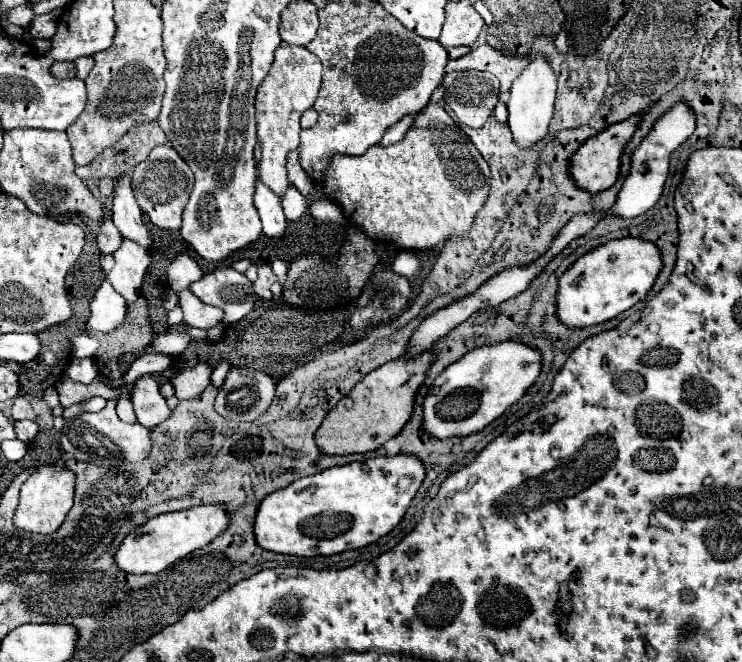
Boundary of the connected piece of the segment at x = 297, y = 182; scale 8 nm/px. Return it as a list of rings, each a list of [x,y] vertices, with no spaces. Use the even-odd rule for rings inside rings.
[[[291,151],[291,155],[287,157],[287,173],[289,173],[289,181],[307,197],[313,189],[313,179],[305,173],[305,169],[301,167],[301,161],[299,161],[299,153],[297,151]]]

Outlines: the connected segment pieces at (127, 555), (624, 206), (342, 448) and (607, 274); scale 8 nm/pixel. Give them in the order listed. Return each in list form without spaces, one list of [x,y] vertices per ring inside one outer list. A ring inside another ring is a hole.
[[[219,503],[157,515],[123,539],[121,547],[115,553],[115,561],[119,569],[127,573],[159,573],[177,559],[183,559],[195,549],[201,549],[211,543],[227,529],[229,521],[229,511]]]
[[[677,103],[669,113],[665,113],[651,129],[651,133],[641,141],[641,145],[633,151],[633,161],[631,161],[631,173],[625,179],[617,205],[611,209],[615,215],[631,219],[637,215],[643,215],[649,211],[661,197],[665,181],[669,177],[669,157],[671,153],[695,131],[695,115],[685,103]]]
[[[433,349],[421,351],[417,355],[401,355],[369,375],[365,375],[325,417],[317,429],[317,445],[329,455],[349,455],[367,453],[381,447],[385,441],[395,437],[405,423],[411,419],[413,403],[419,387],[423,385],[427,371],[435,361]]]
[[[639,237],[611,239],[579,257],[559,279],[557,315],[567,327],[589,327],[617,317],[643,301],[663,269],[661,249]]]

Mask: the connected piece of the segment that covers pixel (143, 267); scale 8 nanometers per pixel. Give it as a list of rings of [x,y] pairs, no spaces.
[[[125,239],[123,245],[113,253],[113,257],[115,267],[109,273],[109,281],[115,291],[123,295],[127,305],[133,305],[139,297],[139,289],[143,283],[143,275],[151,263],[151,255],[137,243]]]

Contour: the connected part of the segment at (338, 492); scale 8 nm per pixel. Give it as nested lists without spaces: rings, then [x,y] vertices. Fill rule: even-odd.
[[[393,455],[393,457],[373,457],[365,463],[353,461],[343,467],[331,467],[321,473],[297,479],[283,491],[271,493],[259,505],[259,515],[255,517],[255,537],[263,549],[283,553],[283,555],[299,555],[299,557],[313,557],[313,555],[337,555],[349,549],[367,547],[389,531],[393,531],[405,511],[409,509],[411,501],[415,499],[421,483],[425,479],[425,465],[415,455]],[[403,475],[413,475],[415,481],[407,491],[397,491],[397,479]]]

